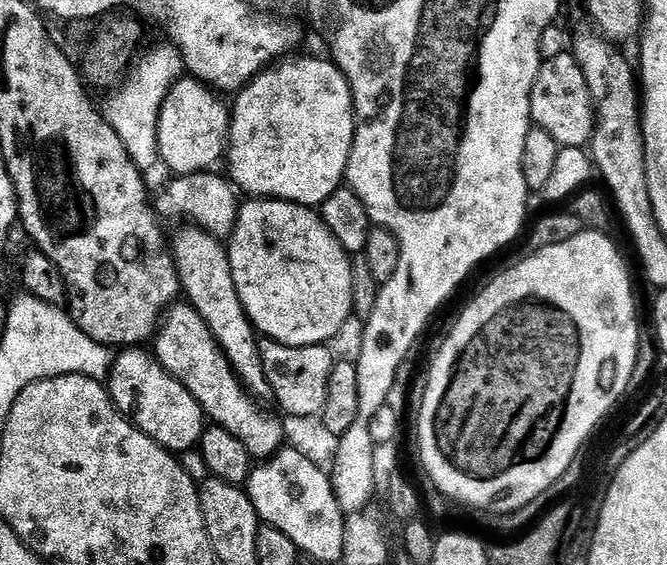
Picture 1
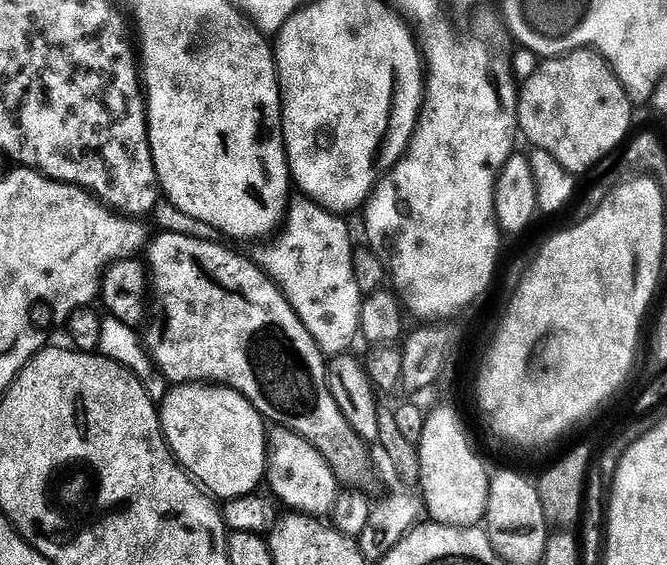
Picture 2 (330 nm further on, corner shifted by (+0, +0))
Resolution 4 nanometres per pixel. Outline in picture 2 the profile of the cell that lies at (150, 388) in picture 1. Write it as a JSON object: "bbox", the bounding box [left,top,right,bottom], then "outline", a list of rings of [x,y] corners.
{"bbox":[158,382,268,502],"outline":[[[207,382],[177,384],[169,387],[158,407],[168,449],[176,455],[176,461],[184,471],[217,501],[225,502],[253,495],[257,491],[256,487],[265,483],[268,471],[266,421],[242,394],[238,394],[233,388]]]}

